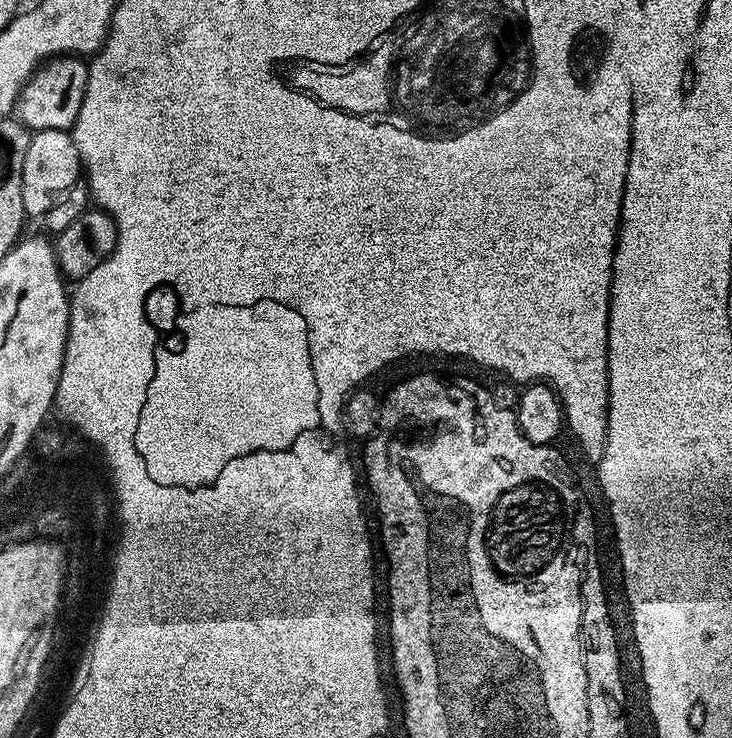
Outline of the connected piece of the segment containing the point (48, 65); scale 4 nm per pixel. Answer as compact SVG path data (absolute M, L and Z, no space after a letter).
M65 54L45 60L24 84L24 89L16 100L15 119L33 133L44 130L69 131L82 106L87 81L88 65L81 57Z

